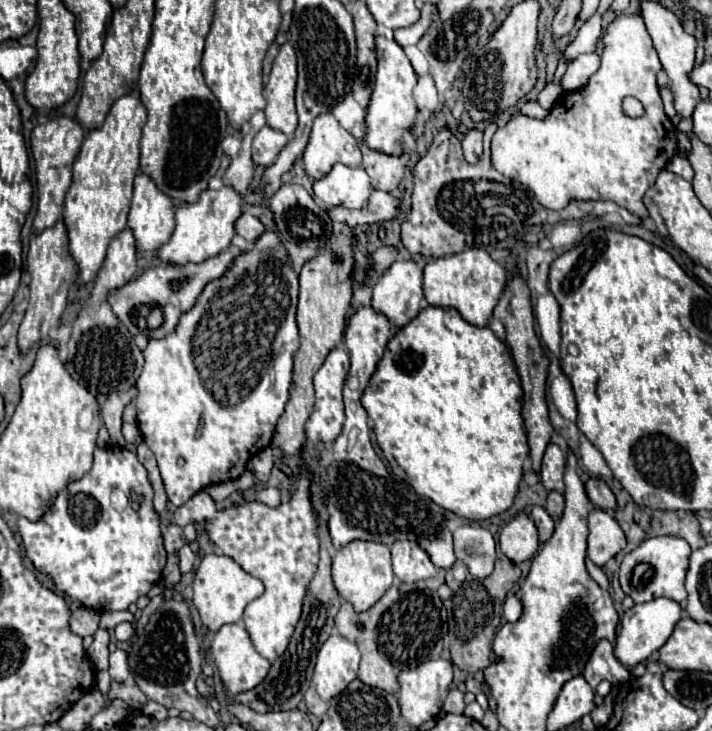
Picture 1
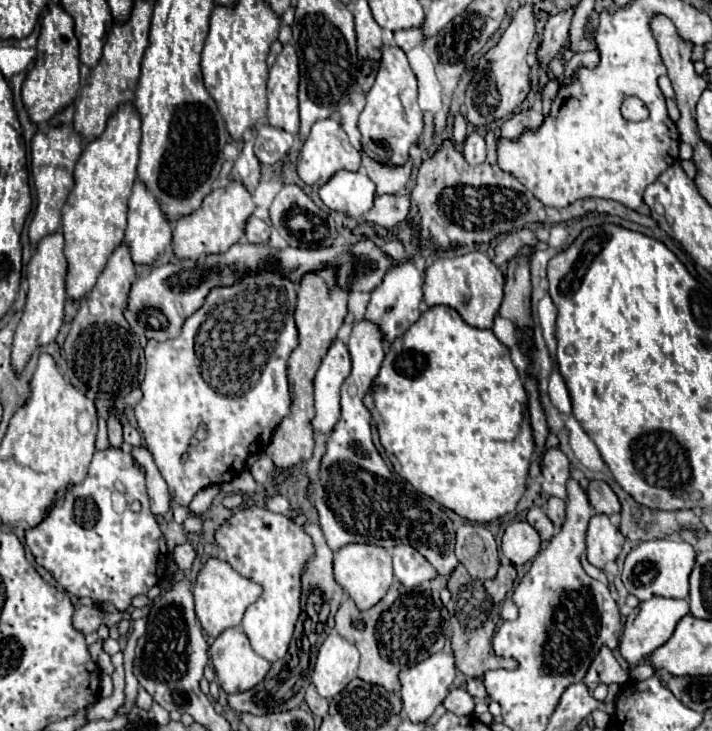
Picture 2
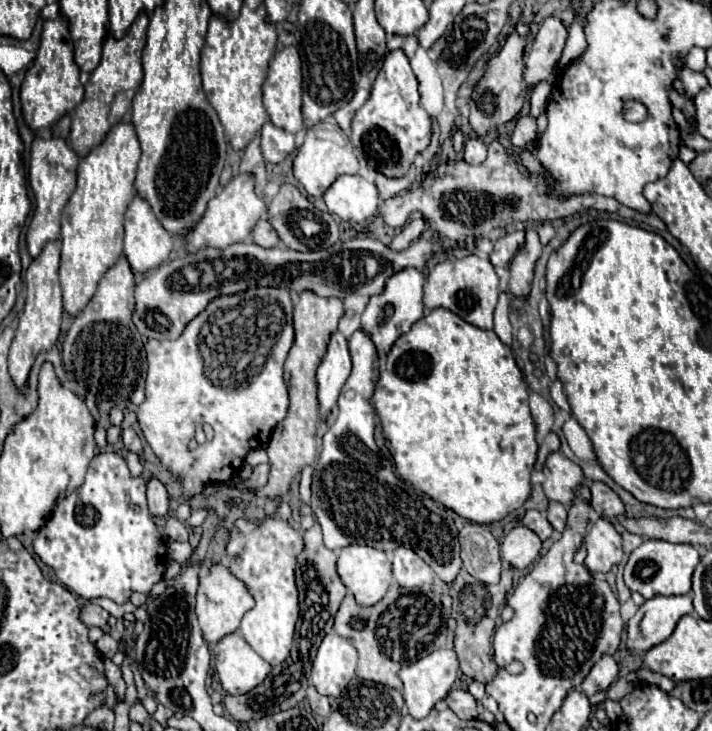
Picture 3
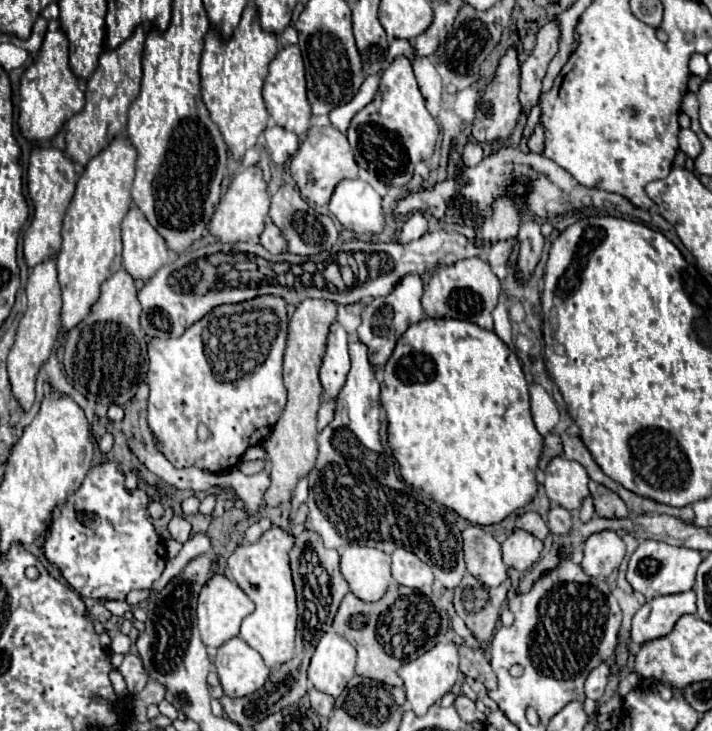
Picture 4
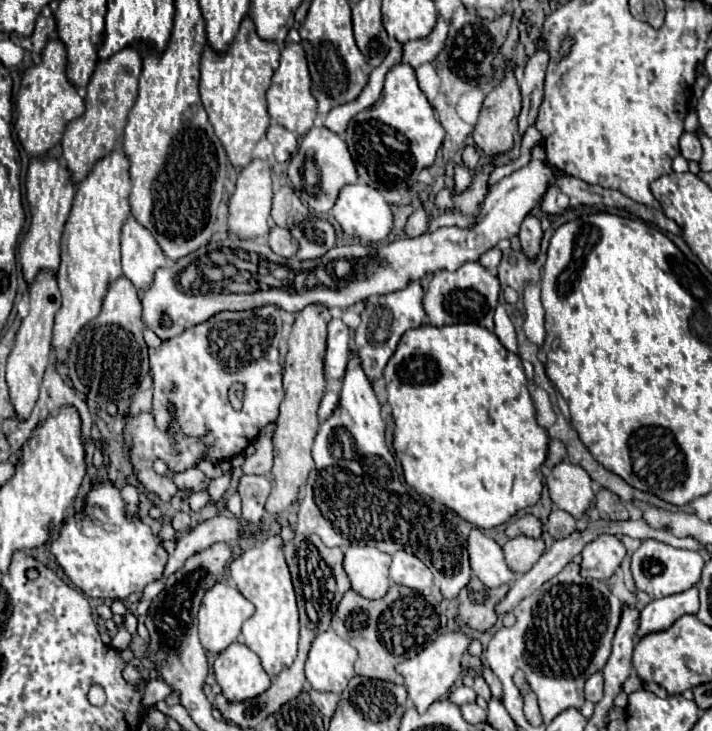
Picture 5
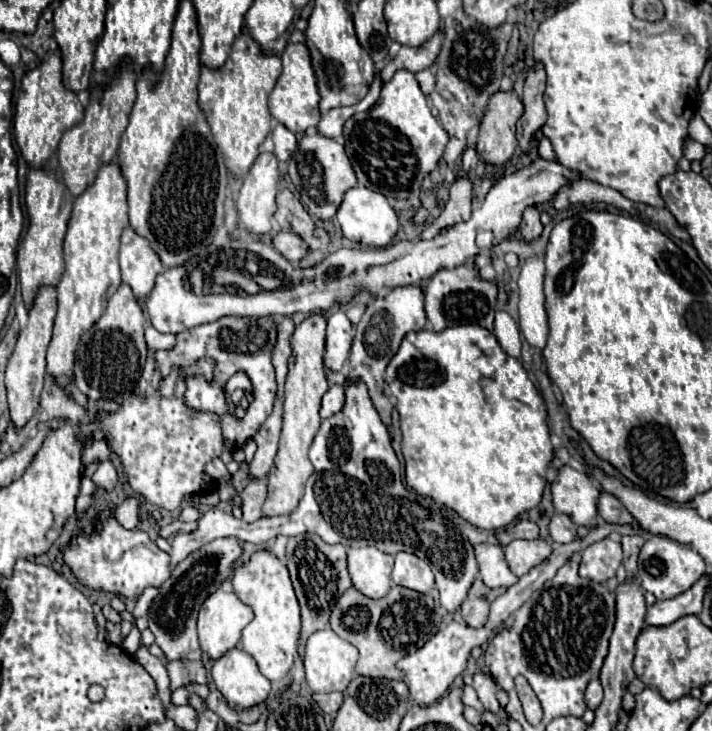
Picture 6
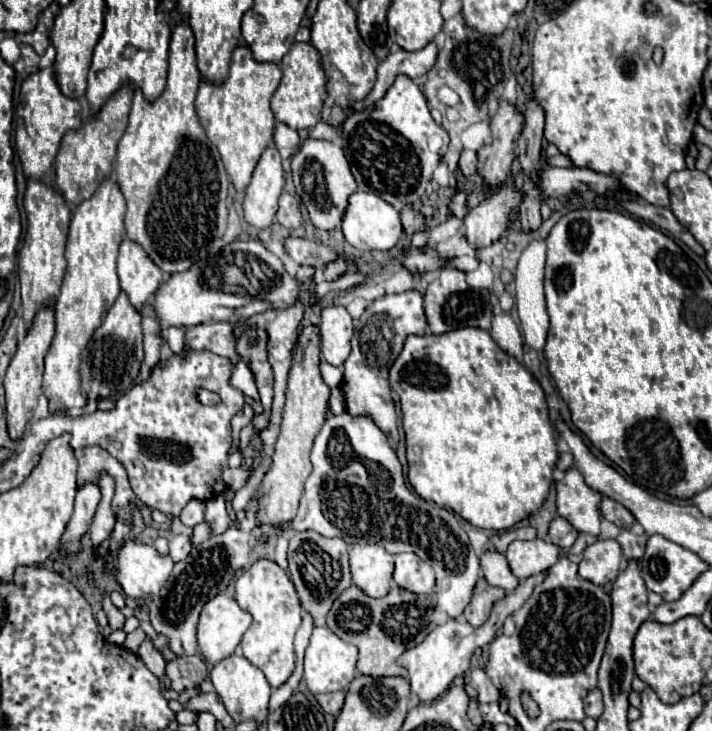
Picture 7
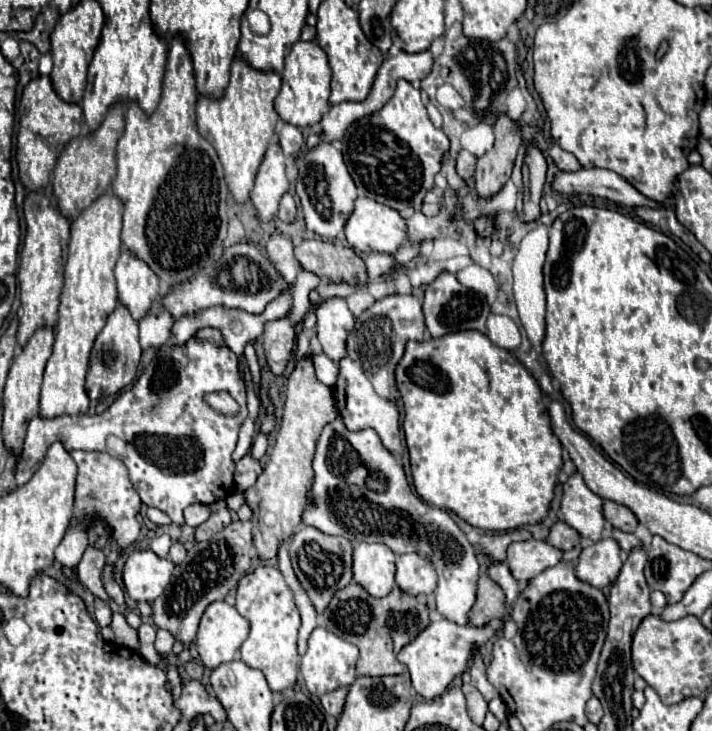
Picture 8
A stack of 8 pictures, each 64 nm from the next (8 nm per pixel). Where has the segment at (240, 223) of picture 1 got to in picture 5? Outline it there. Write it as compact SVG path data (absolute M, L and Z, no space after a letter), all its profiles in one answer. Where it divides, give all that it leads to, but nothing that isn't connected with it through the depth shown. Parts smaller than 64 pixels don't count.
M272 226L270 234L266 238L266 244L272 248L274 254L284 256L284 258L290 258L290 256L296 254L296 242L292 242L292 236L284 228Z

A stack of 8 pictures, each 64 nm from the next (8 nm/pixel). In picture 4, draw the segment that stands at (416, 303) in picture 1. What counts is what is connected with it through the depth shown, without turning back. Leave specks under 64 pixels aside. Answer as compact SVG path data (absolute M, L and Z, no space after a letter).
M408 274L396 282L394 290L388 296L374 298L374 302L370 302L364 308L362 324L358 328L358 340L368 346L374 366L386 364L386 360L390 358L396 346L396 340L408 330L410 324L416 324L422 320L424 308L420 304L420 298L422 298L422 278L418 274Z

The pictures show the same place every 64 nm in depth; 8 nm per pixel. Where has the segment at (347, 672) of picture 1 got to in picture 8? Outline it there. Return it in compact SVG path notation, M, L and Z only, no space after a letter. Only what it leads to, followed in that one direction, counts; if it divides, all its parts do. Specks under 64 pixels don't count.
M324 626L314 628L308 640L308 650L300 664L300 672L304 676L308 692L320 696L336 688L350 686L356 680L356 660L358 660L358 648L354 644L344 642L342 638L338 638L334 632L326 630Z

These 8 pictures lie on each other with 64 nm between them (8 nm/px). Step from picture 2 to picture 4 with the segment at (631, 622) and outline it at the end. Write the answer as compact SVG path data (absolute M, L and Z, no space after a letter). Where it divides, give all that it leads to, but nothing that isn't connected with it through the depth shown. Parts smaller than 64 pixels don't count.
M688 590L684 594L670 594L648 600L632 620L632 642L642 646L656 638L664 638L672 632L676 620L684 614L696 612L696 594Z

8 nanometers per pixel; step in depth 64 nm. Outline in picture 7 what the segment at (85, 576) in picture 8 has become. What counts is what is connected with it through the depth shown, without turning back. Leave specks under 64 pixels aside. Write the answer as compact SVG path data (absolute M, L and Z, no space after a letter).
M106 598L104 600L104 612L106 612L106 616L108 616L108 624L110 624L110 628L112 630L116 630L116 628L122 628L122 624L124 624L124 616L120 614L120 610L110 602L110 598Z

